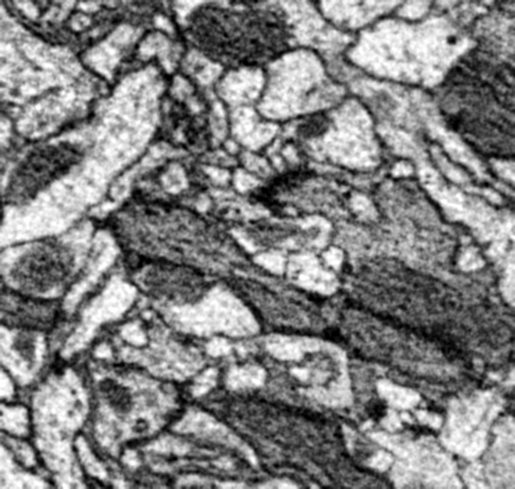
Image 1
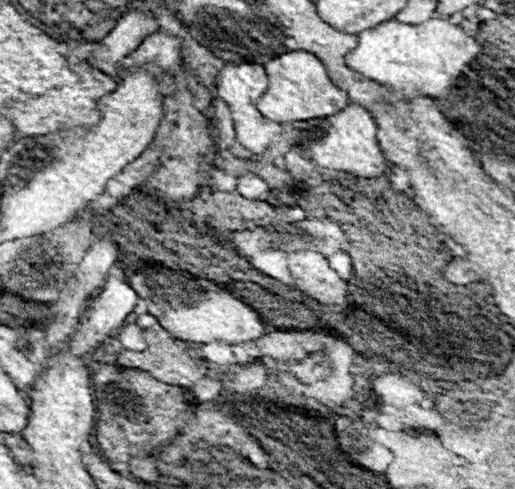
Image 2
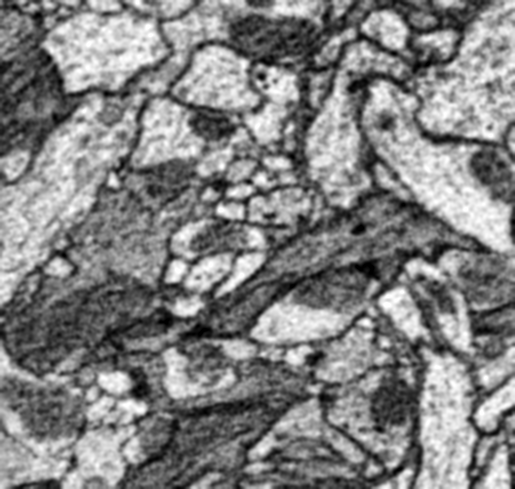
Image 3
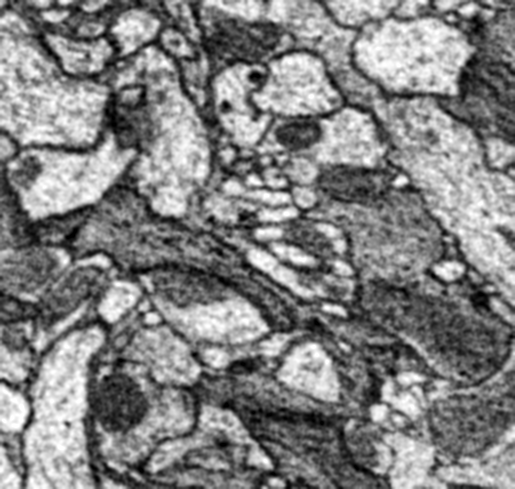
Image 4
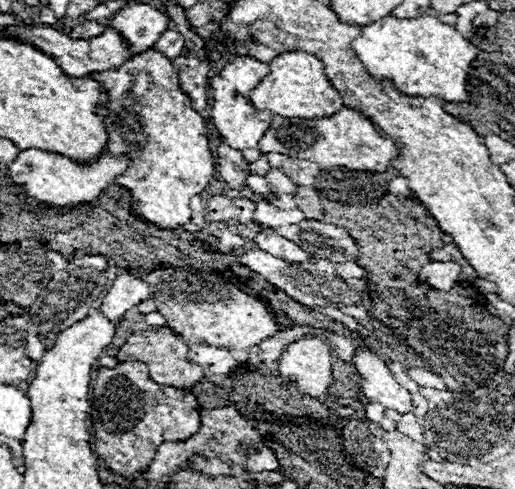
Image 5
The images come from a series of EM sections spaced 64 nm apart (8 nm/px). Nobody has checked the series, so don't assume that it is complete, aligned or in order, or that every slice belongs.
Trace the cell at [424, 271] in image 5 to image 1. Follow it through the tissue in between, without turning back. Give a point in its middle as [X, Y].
[468, 260]

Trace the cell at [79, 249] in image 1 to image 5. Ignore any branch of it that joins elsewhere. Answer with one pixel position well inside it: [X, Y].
[17, 276]

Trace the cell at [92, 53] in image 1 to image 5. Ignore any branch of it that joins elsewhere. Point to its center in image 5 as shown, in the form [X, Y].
[141, 24]

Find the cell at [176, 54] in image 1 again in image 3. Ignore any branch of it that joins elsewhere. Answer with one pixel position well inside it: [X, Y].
[336, 155]

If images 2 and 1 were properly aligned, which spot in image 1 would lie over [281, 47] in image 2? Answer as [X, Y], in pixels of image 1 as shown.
[282, 46]

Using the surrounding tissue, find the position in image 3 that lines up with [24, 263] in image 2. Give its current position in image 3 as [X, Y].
[496, 276]

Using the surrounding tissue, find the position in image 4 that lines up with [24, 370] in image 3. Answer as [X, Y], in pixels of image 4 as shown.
[490, 375]

